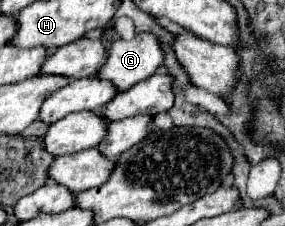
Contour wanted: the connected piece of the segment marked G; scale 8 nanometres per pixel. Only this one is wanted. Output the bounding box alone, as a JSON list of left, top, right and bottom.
[96,34,162,92]

